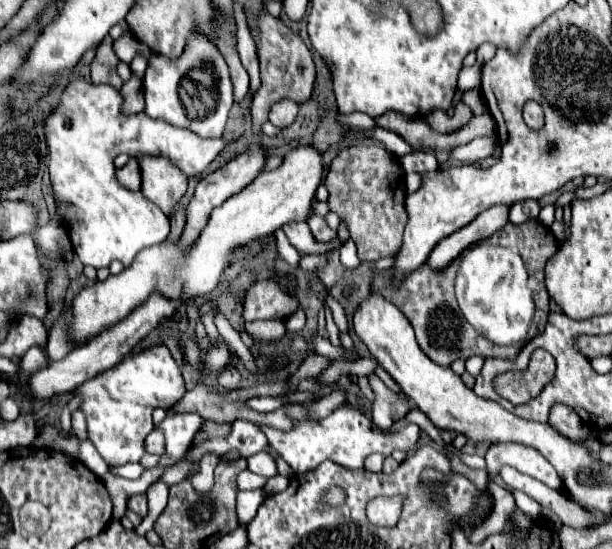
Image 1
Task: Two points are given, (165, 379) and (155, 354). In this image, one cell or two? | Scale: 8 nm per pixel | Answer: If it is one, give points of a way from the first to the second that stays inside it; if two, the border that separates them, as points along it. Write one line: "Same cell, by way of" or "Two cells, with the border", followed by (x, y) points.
Same cell, by way of (146, 374)

